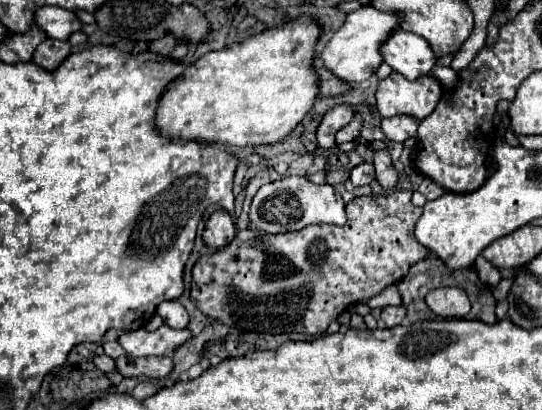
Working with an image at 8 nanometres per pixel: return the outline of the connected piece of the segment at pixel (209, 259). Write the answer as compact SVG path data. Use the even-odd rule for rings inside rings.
M390 191L388 195L354 197L346 205L346 225L314 225L294 233L264 233L242 229L222 249L202 255L192 269L190 299L208 317L228 327L254 333L308 333L322 335L336 317L358 301L378 295L388 285L398 283L408 269L428 257L428 249L414 237L414 225L422 209L412 205L412 191Z

